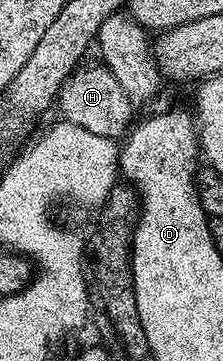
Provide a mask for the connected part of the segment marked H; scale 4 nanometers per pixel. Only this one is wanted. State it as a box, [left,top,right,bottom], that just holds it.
[57,65,133,139]

